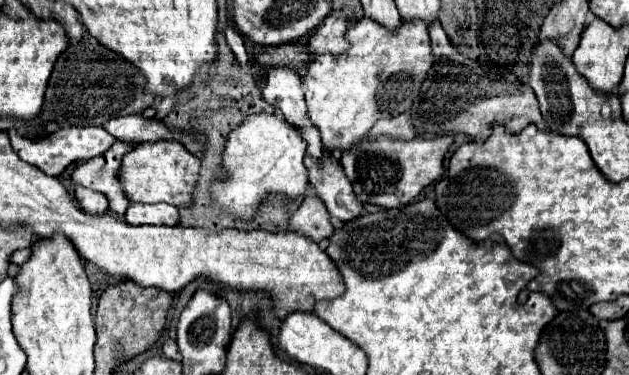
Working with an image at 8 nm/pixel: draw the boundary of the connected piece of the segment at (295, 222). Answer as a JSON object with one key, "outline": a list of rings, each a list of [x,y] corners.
{"outline":[[[307,197],[299,209],[289,217],[287,231],[305,235],[307,239],[319,243],[321,239],[333,233],[333,225],[329,221],[329,211],[317,197]]]}

